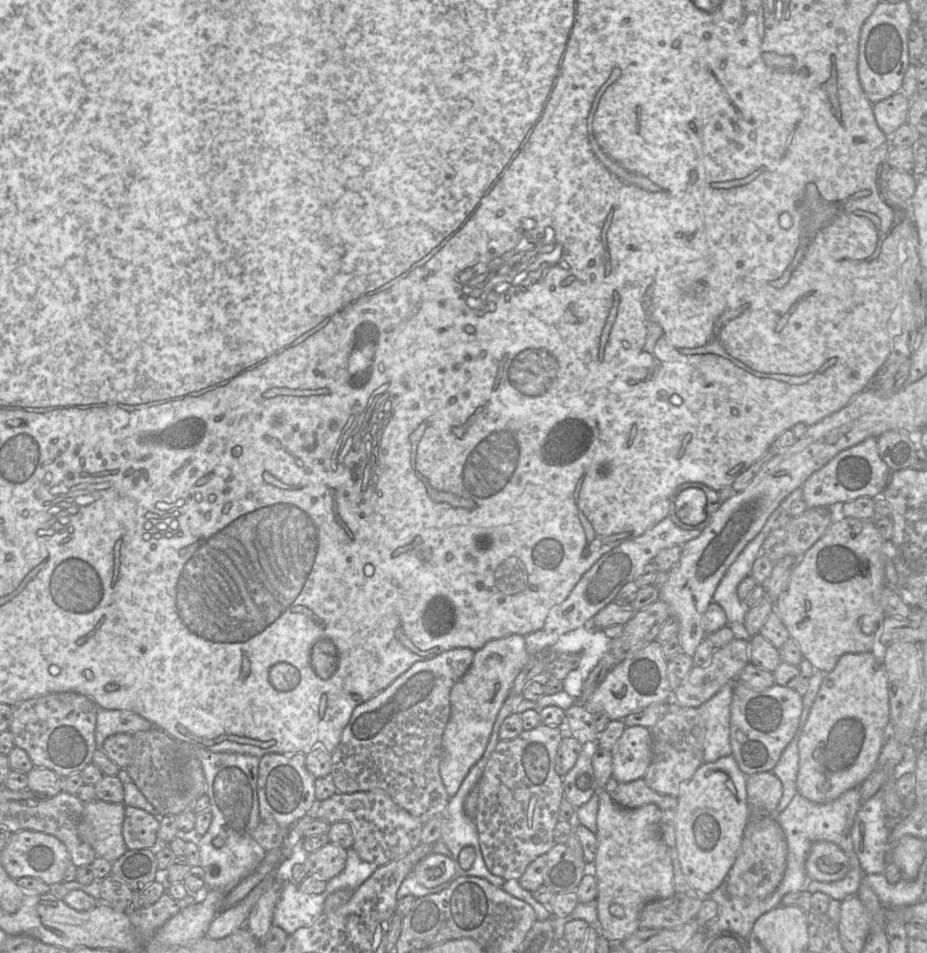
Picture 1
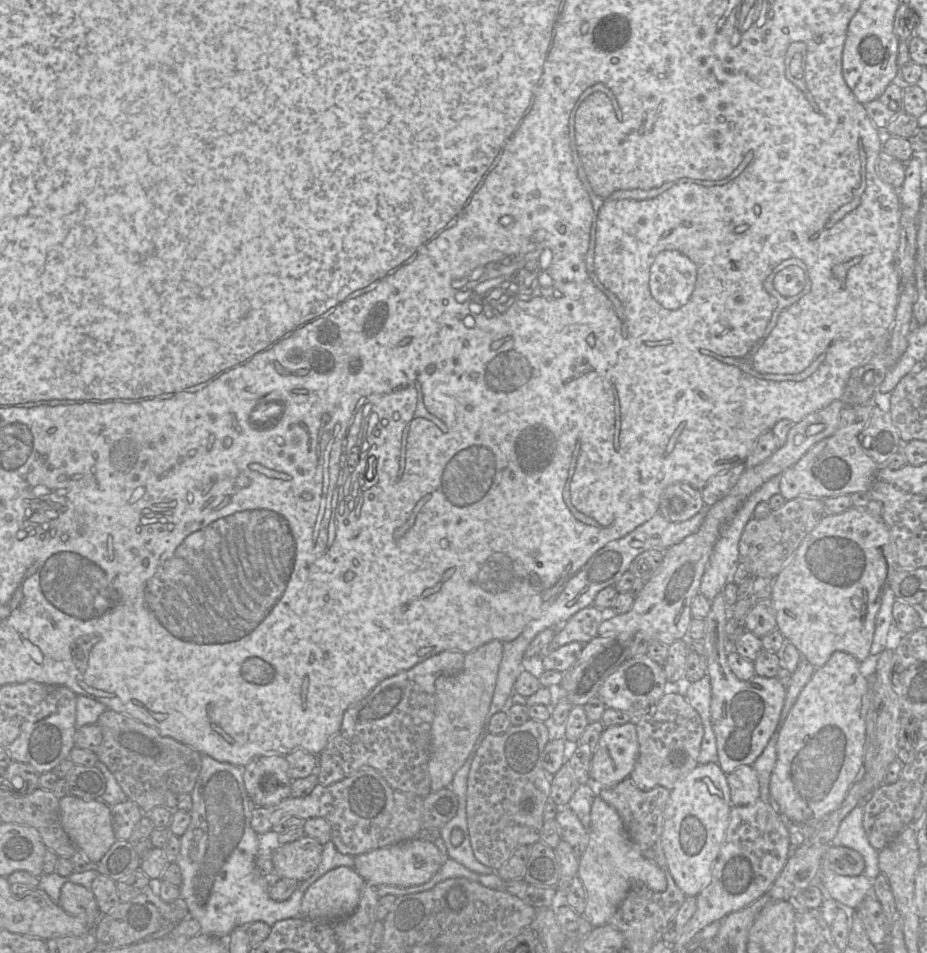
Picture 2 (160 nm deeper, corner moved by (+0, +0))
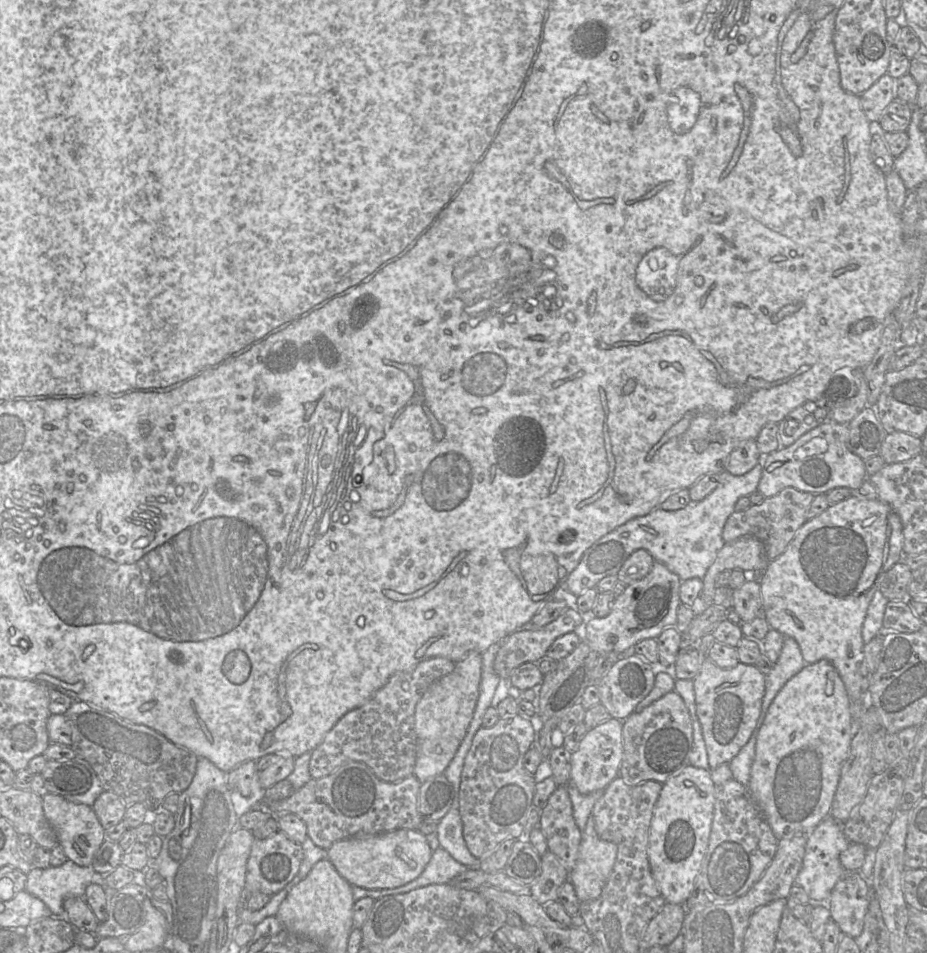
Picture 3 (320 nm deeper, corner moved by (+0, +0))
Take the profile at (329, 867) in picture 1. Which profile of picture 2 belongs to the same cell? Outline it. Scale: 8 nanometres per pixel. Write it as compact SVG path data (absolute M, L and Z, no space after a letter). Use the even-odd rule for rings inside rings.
M307 835L293 842L281 844L272 854L274 871L282 879L302 882L317 869L322 851L323 845Z

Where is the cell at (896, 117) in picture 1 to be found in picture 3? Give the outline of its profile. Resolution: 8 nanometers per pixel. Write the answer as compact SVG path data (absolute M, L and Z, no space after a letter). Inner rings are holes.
M886 73L859 96L861 107L871 123L879 123L885 108L896 98L895 80Z

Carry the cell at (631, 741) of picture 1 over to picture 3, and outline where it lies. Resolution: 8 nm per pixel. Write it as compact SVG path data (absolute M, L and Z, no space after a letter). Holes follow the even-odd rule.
M610 718L588 730L578 750L572 753L569 785L576 787L582 794L589 794L596 790L604 790L619 776L623 756L622 727L622 720Z

